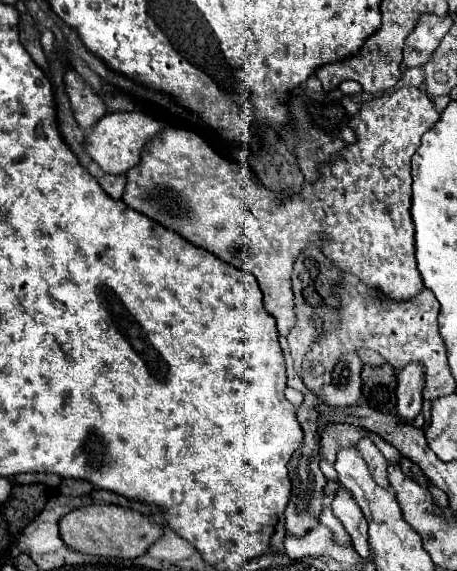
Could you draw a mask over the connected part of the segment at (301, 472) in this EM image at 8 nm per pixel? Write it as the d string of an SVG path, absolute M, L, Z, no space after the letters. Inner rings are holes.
M291 376L287 380L289 380L289 387L293 386L294 389L305 394L303 404L297 408L297 420L299 420L299 424L303 428L305 442L303 442L303 448L299 452L295 452L291 462L289 462L289 480L293 484L293 490L291 490L289 504L285 508L285 528L287 528L287 532L291 536L303 538L309 530L317 528L319 522L321 522L321 524L325 524L333 532L333 540L335 540L337 546L353 546L351 538L347 536L347 530L341 524L341 520L337 520L333 516L329 506L323 508L323 490L325 490L327 480L325 480L325 476L323 476L323 472L319 468L319 444L315 442L315 432L317 432L317 422L319 422L319 412L315 412L315 395L306 388L302 379L297 380L297 376L295 378ZM319 512L321 512L321 516L319 516Z

